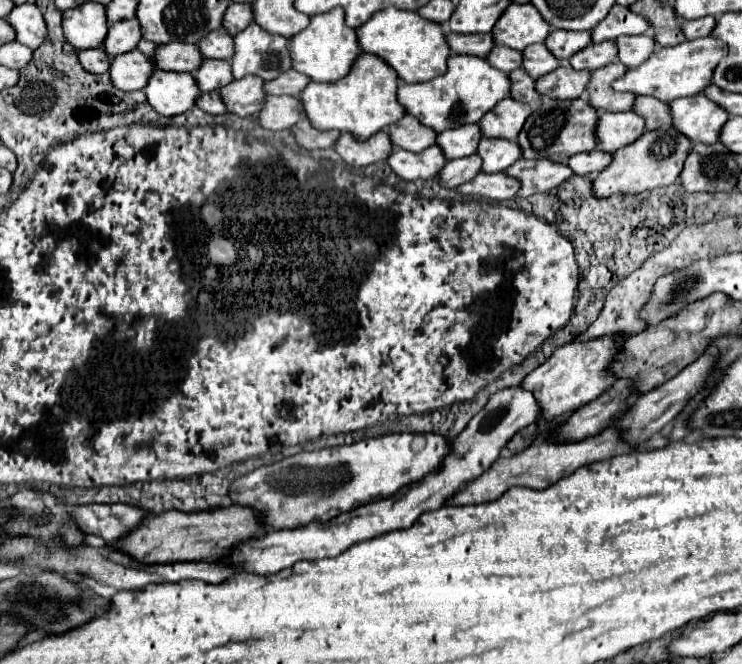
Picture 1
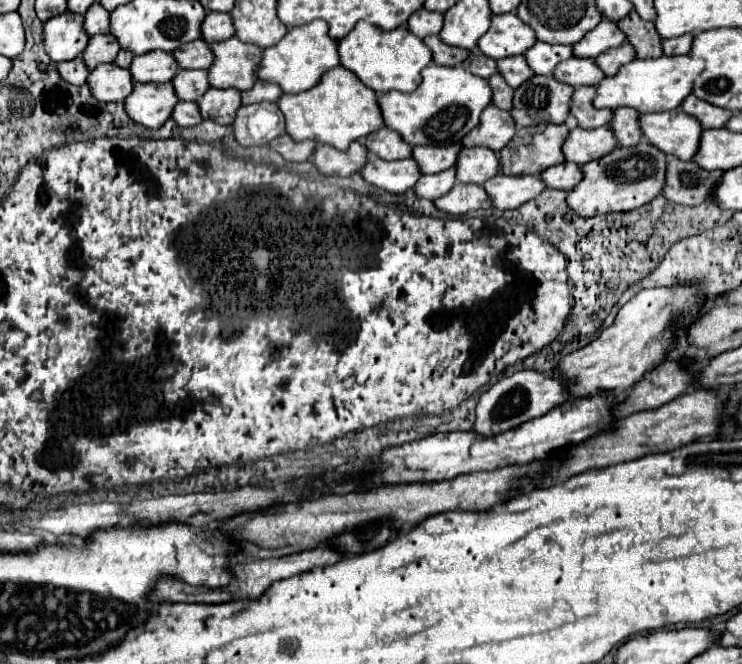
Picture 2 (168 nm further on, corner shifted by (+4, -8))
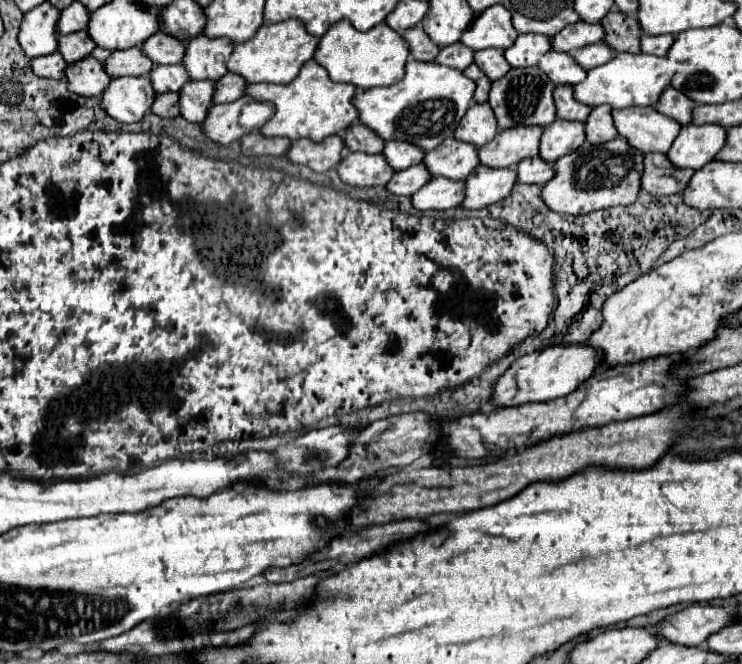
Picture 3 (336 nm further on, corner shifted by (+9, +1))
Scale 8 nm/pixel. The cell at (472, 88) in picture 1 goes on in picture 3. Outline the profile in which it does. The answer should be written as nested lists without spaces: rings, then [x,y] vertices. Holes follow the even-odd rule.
[[[410,59],[404,69],[406,75],[400,83],[366,89],[362,93],[358,91],[352,105],[358,111],[360,123],[380,135],[384,141],[406,141],[422,151],[436,149],[446,137],[454,135],[458,121],[474,103],[476,85],[462,71],[438,63],[422,63]]]

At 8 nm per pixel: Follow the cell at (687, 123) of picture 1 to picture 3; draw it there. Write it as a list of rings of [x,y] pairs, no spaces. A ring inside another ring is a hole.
[[[654,107],[646,109],[618,109],[612,111],[614,127],[640,153],[668,153],[678,137],[678,121],[660,115]]]

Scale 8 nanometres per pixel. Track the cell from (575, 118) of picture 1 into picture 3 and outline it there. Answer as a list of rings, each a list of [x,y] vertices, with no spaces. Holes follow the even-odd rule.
[[[540,127],[500,131],[490,143],[478,149],[478,159],[486,167],[516,167],[522,159],[538,155],[540,135]]]

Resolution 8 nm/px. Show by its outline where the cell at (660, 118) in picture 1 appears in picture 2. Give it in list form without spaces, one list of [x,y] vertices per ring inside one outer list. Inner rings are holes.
[[[625,106],[615,110],[611,128],[619,146],[635,146],[643,140],[643,134],[639,130],[639,114],[635,114],[635,110],[627,110]]]

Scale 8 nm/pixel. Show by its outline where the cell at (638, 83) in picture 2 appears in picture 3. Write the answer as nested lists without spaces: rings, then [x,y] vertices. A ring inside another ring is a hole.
[[[616,53],[606,65],[594,67],[588,71],[586,79],[574,85],[574,99],[596,107],[596,105],[610,105],[612,109],[626,109],[626,107],[648,107],[658,101],[662,95],[662,89],[666,89],[676,73],[678,65],[670,63],[666,57],[656,57],[656,55],[646,55],[646,53]]]

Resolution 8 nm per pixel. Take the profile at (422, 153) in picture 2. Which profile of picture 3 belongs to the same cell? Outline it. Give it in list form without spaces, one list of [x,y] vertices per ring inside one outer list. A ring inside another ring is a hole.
[[[386,141],[382,153],[386,157],[386,163],[394,171],[402,171],[412,165],[418,165],[418,163],[422,163],[422,157],[424,157],[424,151],[420,151],[418,147],[406,143],[406,141]]]

